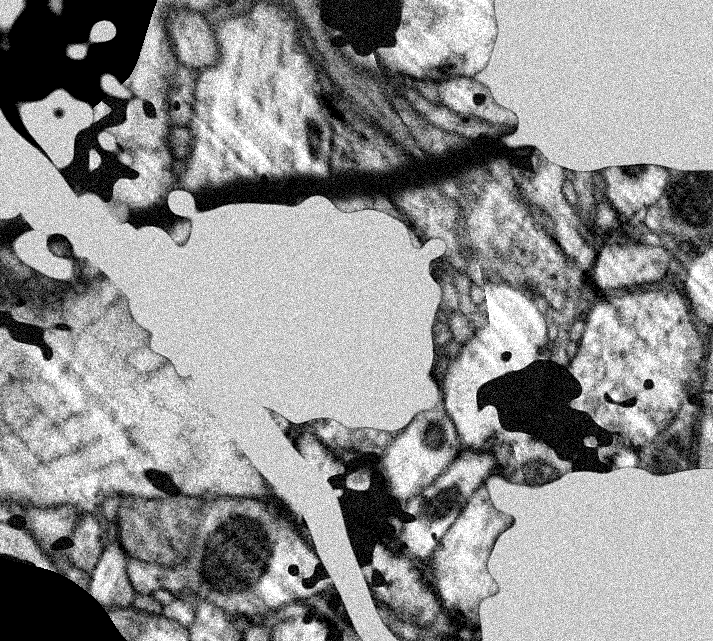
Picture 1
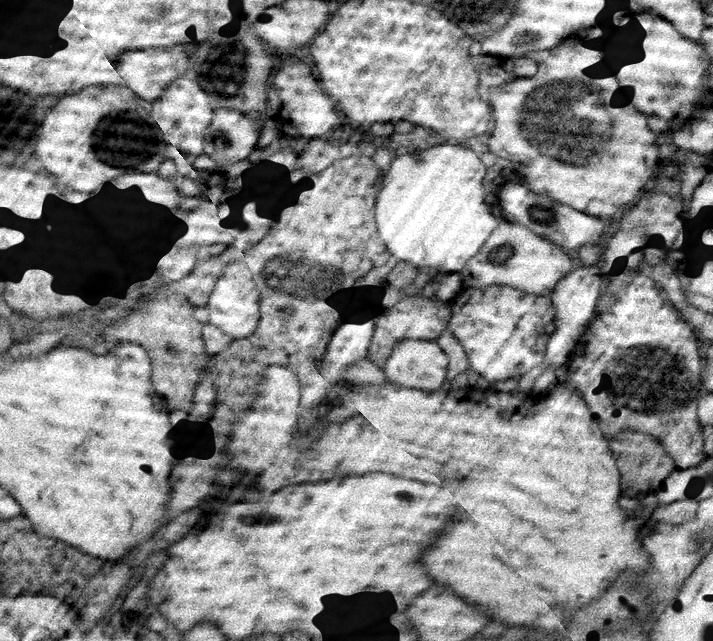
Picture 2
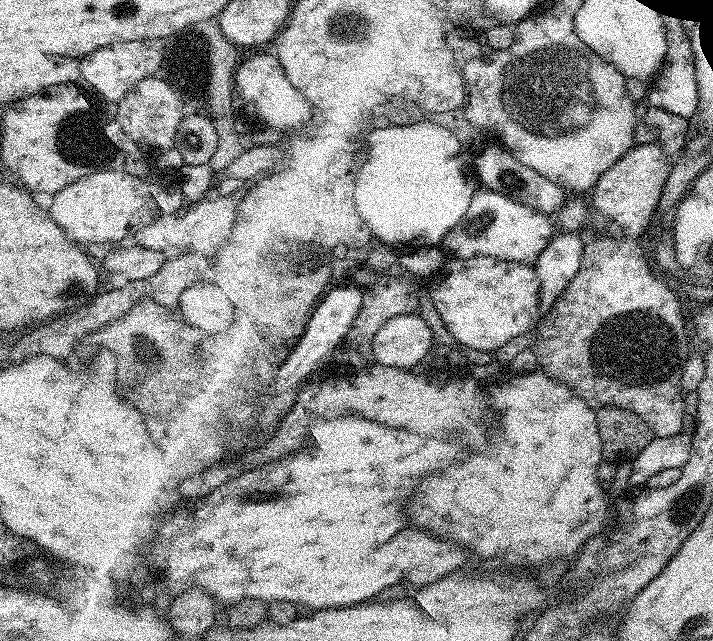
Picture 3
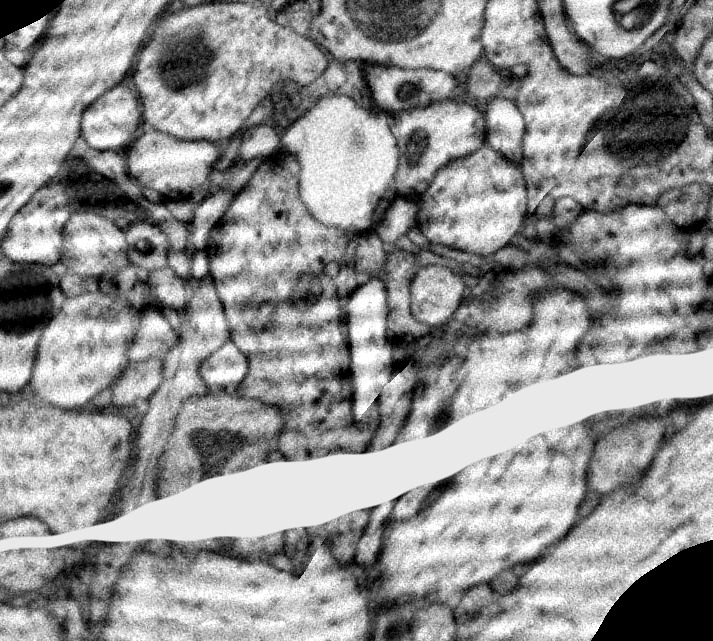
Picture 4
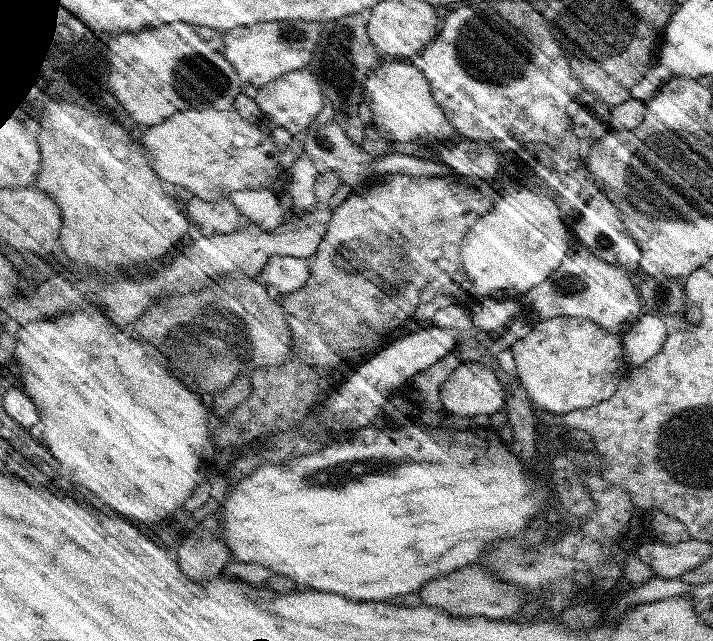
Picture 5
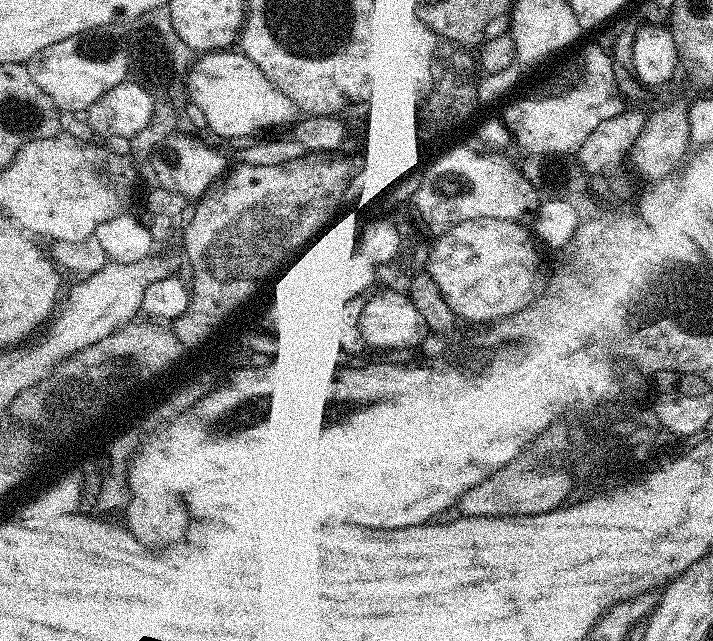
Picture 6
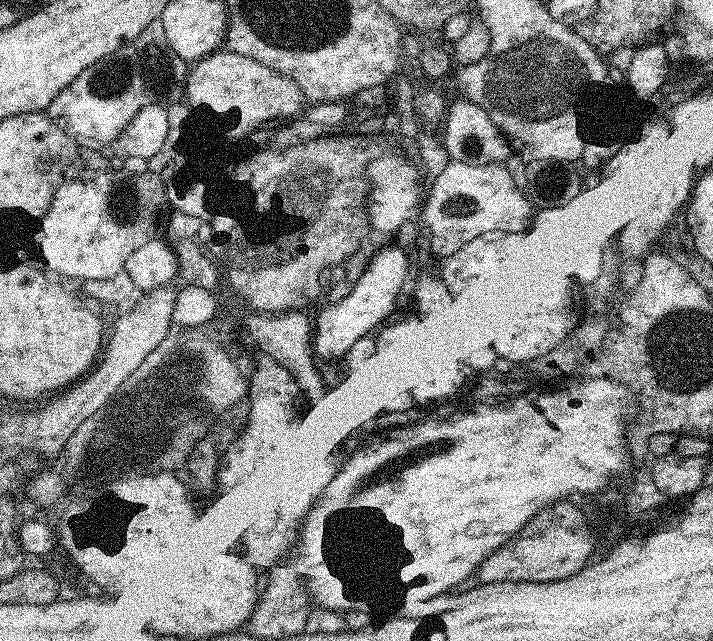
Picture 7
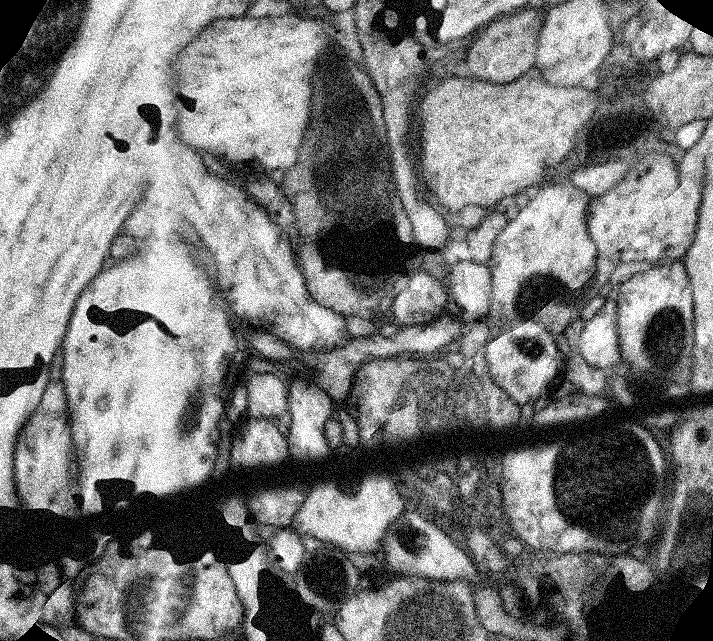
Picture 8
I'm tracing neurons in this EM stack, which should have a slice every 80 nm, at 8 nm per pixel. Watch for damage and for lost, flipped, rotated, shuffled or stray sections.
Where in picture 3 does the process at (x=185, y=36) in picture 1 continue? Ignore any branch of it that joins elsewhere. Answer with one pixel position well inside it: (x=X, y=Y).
(x=193, y=614)

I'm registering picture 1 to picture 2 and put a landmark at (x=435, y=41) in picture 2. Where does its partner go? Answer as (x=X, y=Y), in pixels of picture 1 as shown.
(x=640, y=416)

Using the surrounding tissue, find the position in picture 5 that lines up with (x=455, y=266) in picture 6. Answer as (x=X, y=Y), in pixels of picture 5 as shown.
(x=547, y=352)

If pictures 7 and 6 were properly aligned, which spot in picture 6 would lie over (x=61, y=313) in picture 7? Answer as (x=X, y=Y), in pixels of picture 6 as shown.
(x=25, y=271)

